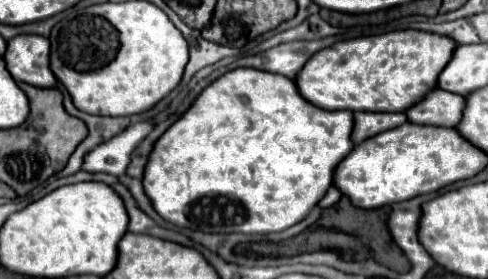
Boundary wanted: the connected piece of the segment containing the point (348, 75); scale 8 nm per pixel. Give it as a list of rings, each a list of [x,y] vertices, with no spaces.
[[[394,30],[380,36],[364,36],[354,40],[338,42],[326,50],[320,50],[296,78],[300,94],[312,104],[326,110],[394,110],[406,112],[418,104],[430,90],[436,88],[442,68],[452,60],[456,42],[448,36],[422,32],[422,30]]]

